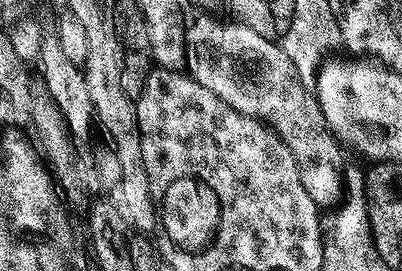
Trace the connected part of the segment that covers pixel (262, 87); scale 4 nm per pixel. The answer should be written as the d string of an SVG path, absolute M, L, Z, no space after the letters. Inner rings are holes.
M202 18L206 19L196 20L184 31L185 70L190 78L204 85L208 93L216 93L216 97L220 97L224 105L232 105L236 113L244 113L265 123L273 138L277 142L279 139L286 146L291 159L289 162L292 167L294 162L294 167L298 170L297 186L302 186L301 190L318 208L333 208L343 198L342 183L334 161L335 144L320 126L311 102L309 105L306 101L307 86L305 89L298 83L300 76L290 58L283 53L281 46L273 38L262 37L255 30L248 29L247 25L231 21L229 18Z

